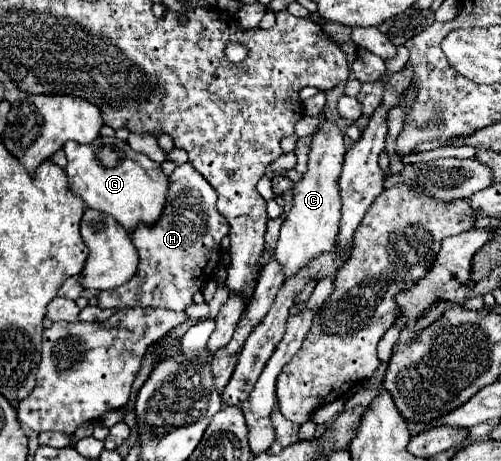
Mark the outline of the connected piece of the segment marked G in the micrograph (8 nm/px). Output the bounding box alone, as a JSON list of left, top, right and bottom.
[65,137,169,233]

